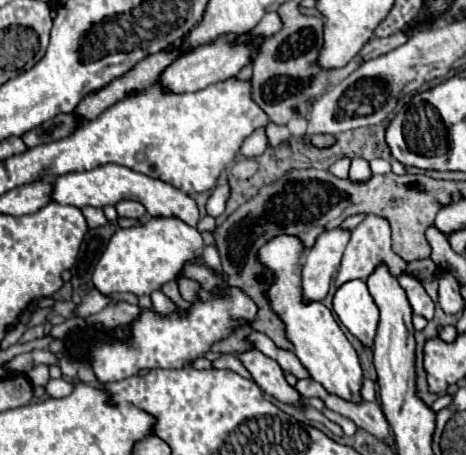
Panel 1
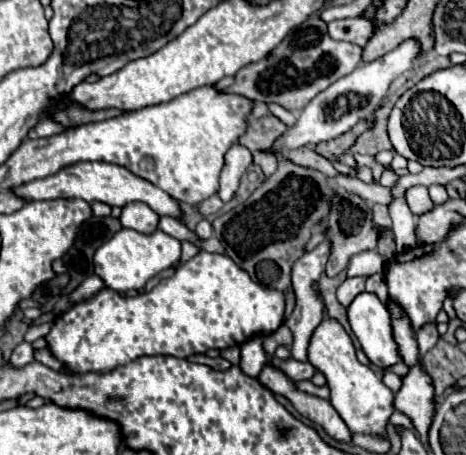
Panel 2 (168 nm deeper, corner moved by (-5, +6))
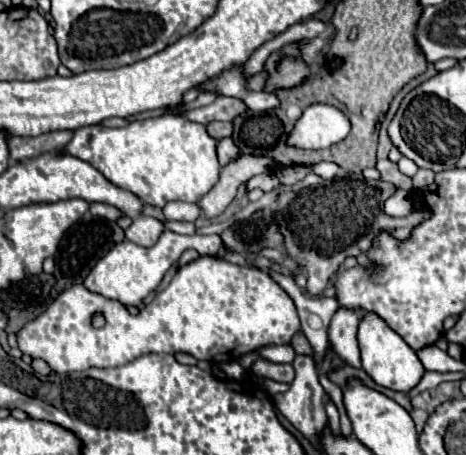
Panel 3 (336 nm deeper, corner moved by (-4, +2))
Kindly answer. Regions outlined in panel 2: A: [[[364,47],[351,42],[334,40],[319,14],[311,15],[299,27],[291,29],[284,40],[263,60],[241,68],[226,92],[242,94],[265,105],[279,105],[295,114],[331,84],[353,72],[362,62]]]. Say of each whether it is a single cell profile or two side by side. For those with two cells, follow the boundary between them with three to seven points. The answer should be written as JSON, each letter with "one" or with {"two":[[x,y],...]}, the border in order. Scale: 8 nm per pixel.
{"A":"one"}

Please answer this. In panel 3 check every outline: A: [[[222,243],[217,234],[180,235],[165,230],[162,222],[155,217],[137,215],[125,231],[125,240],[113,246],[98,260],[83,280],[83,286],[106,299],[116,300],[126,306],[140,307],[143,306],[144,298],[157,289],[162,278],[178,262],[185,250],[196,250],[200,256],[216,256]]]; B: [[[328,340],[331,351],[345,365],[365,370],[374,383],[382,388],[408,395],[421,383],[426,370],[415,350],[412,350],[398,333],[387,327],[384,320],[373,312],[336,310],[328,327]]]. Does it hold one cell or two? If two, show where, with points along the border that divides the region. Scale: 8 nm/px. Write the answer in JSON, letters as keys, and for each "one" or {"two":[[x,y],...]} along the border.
{"A":{"two":[[164,229],[157,240],[149,247],[143,247],[127,238],[125,239]]},"B":{"two":[[363,313],[356,332],[361,368]]}}

